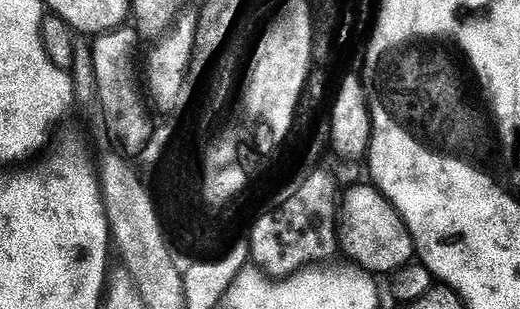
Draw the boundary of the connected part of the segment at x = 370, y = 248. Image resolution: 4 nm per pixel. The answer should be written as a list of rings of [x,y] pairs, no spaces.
[[[368,182],[350,189],[345,196],[343,193],[342,223],[338,231],[343,249],[352,254],[363,271],[377,277],[388,275],[391,277],[393,274],[403,272],[413,263],[416,256],[416,244],[406,222],[400,217],[396,207],[382,195],[379,188]]]

